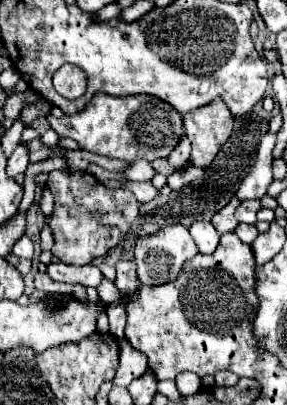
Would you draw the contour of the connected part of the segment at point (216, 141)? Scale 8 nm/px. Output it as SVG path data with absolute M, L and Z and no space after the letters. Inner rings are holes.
M222 100L184 114L184 132L192 144L192 166L206 168L232 134L232 114Z

